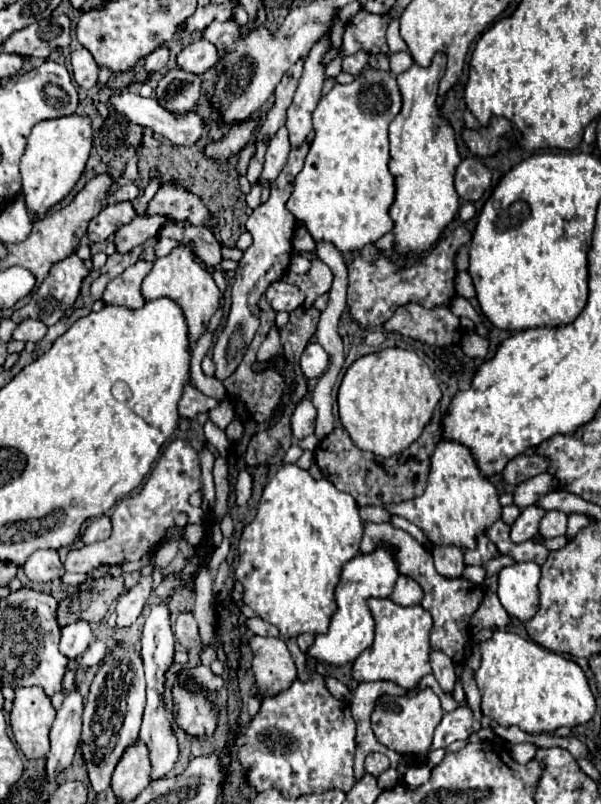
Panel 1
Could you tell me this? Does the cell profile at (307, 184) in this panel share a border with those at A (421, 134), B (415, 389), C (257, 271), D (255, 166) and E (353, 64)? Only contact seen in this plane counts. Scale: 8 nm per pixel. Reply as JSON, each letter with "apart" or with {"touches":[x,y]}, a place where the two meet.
{"A":{"touches":[389,154]},"B":"apart","C":{"touches":[292,187]},"D":"apart","E":{"touches":[361,71]}}

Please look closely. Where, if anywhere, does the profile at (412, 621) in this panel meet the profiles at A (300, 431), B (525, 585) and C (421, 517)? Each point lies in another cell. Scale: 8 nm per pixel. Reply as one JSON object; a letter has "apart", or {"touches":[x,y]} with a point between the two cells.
{"A":"apart","B":"apart","C":"apart"}

